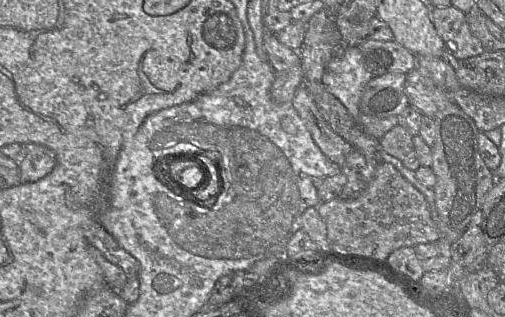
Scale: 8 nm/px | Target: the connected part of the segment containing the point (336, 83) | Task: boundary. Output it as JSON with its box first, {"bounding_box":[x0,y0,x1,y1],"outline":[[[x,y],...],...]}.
{"bounding_box":[322,46,373,124],"outline":[[[345,46],[341,56],[330,59],[322,83],[348,110],[358,124],[360,100],[373,75],[367,70],[362,52],[358,47]]]}

